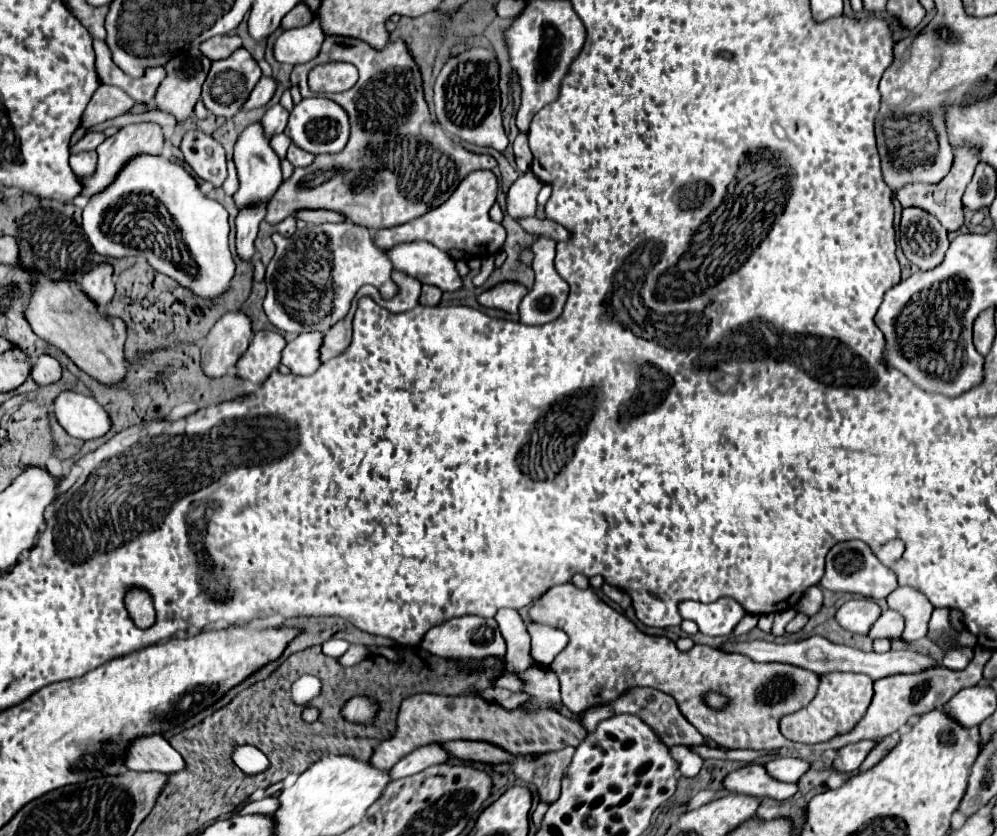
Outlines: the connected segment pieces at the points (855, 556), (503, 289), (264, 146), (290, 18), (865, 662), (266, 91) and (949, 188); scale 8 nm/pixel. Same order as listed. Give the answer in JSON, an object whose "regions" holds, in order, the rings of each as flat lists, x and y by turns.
{"regions":[[[847,540,847,542,839,542,835,544,829,554,827,554,827,562,825,562,825,574,819,580,819,584,831,592,851,592,851,594,861,594,865,598,881,598,887,596,895,590,897,586,897,578,895,574,885,568,877,556,871,552,871,548,865,542,859,540]],[[501,282,501,284,481,292,477,296,477,300,483,306,501,308,509,314,515,314,519,310,519,304,521,304,525,294,527,294,527,288,523,284,519,284,519,282]],[[253,122,241,132,241,136,239,136,237,144,235,144,235,166,237,166,241,186,239,186,239,190,237,190,237,194,233,198,235,198,235,204,239,208,247,206,251,202,259,202,259,200,267,202,273,196,273,192,279,188,279,184,283,182,279,156,271,148,269,138,265,136,261,122]],[[299,2,291,12,287,12,281,20,281,26,285,30,293,28,293,26,307,26,313,22,313,12,309,10,309,6,305,6,303,2]],[[811,636,799,642,787,642,787,644,775,644,775,642,765,642,765,640,755,640,755,642,741,642,741,644,725,644,723,650,729,652,739,652,749,656,755,662,785,662,785,664,793,664,793,666,801,666,807,668,811,672,817,674,831,674,831,672,859,672,859,674,867,674,873,680,883,678,883,676,891,676,891,674,905,674,905,672,921,672,929,666,935,666,935,660,931,660,929,656,923,656,919,652,913,650,889,650,885,654,877,654,877,652,863,652,851,646,841,646,841,644,833,644,823,636]],[[261,76,261,80,259,80,259,82,257,82,257,86,253,88,251,96,249,96,249,98,247,98,247,102,243,104,243,108,245,108,245,110,255,110,255,108,265,106,265,104,271,100,271,96,273,96,275,88,277,88,277,84,275,84,275,80,273,80,273,78]],[[953,150,955,152,955,162,953,162,953,168,951,172,943,178,941,184,935,184,935,186,929,186,929,184,909,184,905,188,901,188,895,198,901,202,903,208,921,208,921,210,927,210,929,214,937,216,937,220,943,224,943,228,947,232,953,232,953,230,959,230,963,226,963,210,961,210,961,194,965,190,965,186,969,184,973,172,975,172,975,166,979,164,977,156,969,150]]]}

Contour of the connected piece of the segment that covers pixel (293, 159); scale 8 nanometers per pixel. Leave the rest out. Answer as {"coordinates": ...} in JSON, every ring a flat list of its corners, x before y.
{"coordinates":[[291,144,289,150,287,150,287,160,289,160,293,166,309,166,309,164,315,160,315,156,309,154,309,152,303,152,303,150,299,150,295,144]]}

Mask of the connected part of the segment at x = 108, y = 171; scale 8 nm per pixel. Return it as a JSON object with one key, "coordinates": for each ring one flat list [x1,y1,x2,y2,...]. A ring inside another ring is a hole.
{"coordinates":[[141,122,141,124,129,124,129,126,123,126,117,134,109,136,109,138,99,146,97,172,95,172,91,178,81,180,81,184,83,184,83,192,81,192,81,196,89,198,89,196,101,192,103,188,107,188,107,186,113,182,113,178,117,176,117,172,123,168,123,164,125,164,129,158,133,158,133,156,137,156,137,154,141,154,141,152,147,152,147,154,161,154,163,140,165,140,163,130,161,130,161,126,155,124,155,122]]}

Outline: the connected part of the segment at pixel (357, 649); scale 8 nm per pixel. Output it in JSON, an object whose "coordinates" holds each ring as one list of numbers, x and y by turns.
{"coordinates":[[349,646,349,650,339,658,339,664,343,664,343,666,355,666,355,664,359,664,365,656,369,654,369,650,365,648,365,646]]}

